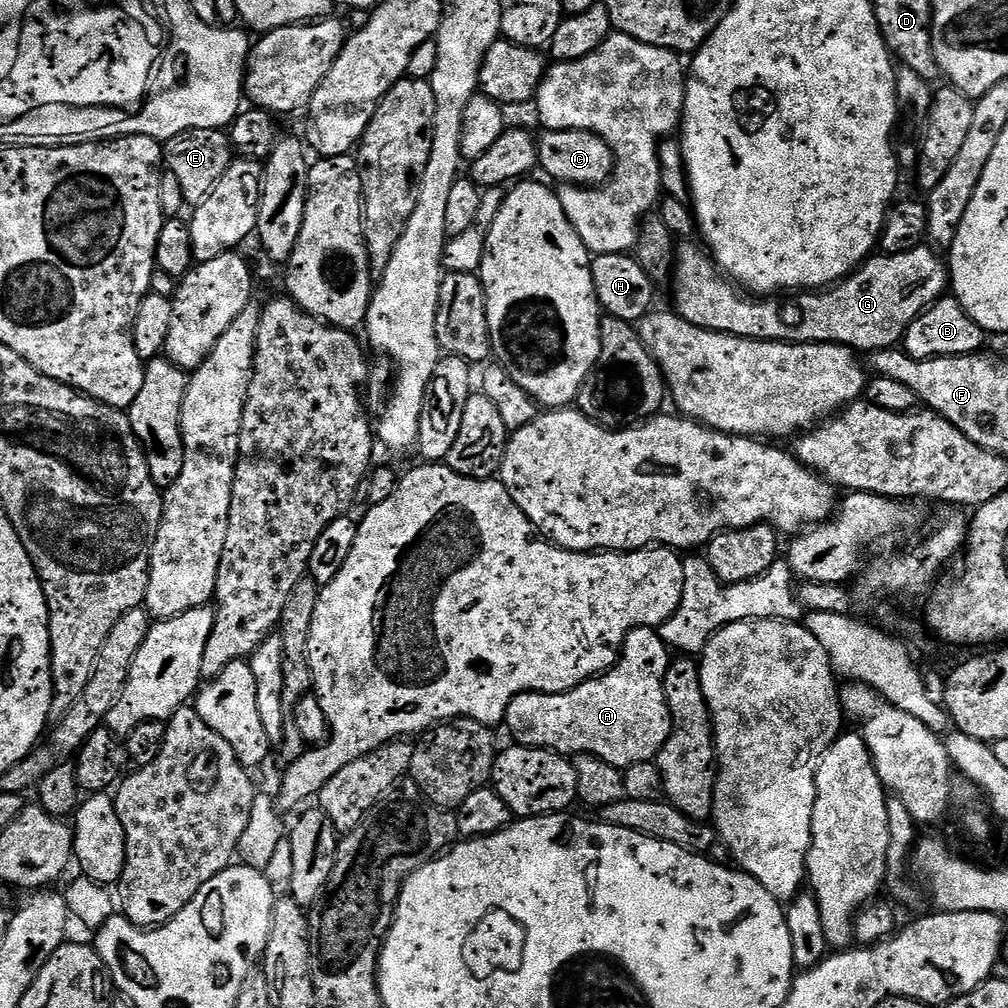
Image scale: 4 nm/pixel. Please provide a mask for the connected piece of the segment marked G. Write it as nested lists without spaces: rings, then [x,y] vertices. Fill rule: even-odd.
[[[684,238],[675,245],[674,248],[674,284],[676,280],[676,293],[673,294],[672,300],[674,311],[677,316],[680,316],[686,322],[690,322],[694,326],[698,326],[702,330],[710,330],[711,332],[721,332],[722,334],[730,334],[738,338],[750,338],[751,340],[765,340],[766,342],[782,342],[783,344],[841,344],[847,348],[851,348],[860,354],[871,354],[880,352],[884,348],[895,348],[901,343],[906,334],[906,330],[917,318],[931,308],[937,300],[941,299],[949,291],[950,288],[950,273],[948,265],[943,259],[940,260],[935,256],[937,253],[931,247],[921,246],[913,248],[910,252],[899,252],[893,256],[887,254],[876,254],[864,261],[851,276],[845,276],[838,284],[831,285],[823,290],[812,290],[807,294],[796,294],[793,300],[784,300],[788,298],[757,298],[755,295],[749,294],[747,291],[741,290],[725,273],[721,272],[716,266],[715,260],[699,243],[694,243],[691,239]]]

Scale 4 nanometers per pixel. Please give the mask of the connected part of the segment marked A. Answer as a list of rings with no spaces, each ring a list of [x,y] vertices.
[[[636,628],[633,632],[628,633],[624,639],[624,647],[622,655],[607,672],[603,673],[599,678],[593,678],[579,684],[578,687],[570,689],[568,692],[523,692],[513,698],[508,704],[508,715],[506,717],[506,729],[513,736],[517,745],[526,748],[546,748],[550,752],[558,752],[561,754],[587,754],[590,756],[600,756],[606,762],[610,762],[614,767],[621,770],[641,764],[647,760],[655,761],[660,755],[662,746],[666,742],[666,738],[672,732],[672,716],[668,713],[668,699],[664,693],[664,679],[666,678],[666,670],[670,663],[670,649],[665,644],[664,639],[655,628]]]

